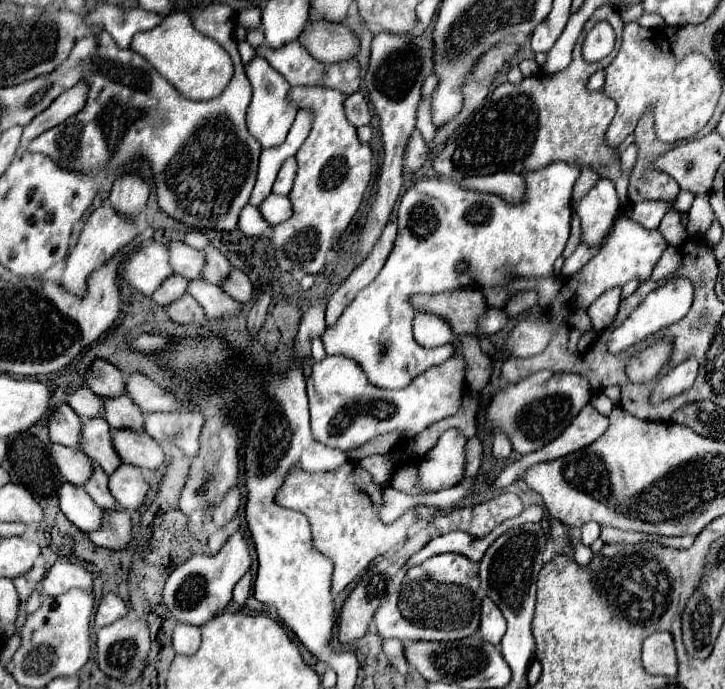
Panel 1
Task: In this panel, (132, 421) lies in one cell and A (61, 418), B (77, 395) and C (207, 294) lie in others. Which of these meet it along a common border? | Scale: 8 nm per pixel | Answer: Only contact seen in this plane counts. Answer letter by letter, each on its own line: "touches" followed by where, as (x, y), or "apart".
A: apart
B: touches (103, 406)
C: apart

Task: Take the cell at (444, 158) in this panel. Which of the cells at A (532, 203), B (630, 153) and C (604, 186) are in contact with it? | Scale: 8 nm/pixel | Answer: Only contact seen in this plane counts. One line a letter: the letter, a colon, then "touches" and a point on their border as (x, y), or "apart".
A: touches (554, 161)
B: touches (619, 165)
C: touches (615, 188)

